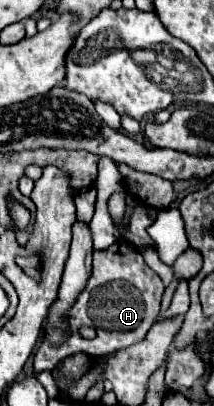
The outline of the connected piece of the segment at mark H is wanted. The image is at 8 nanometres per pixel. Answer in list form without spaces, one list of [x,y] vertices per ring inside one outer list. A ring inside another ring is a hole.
[[[119,238],[107,250],[93,250],[93,274],[87,282],[87,288],[79,294],[75,306],[67,314],[71,322],[71,338],[59,348],[49,346],[47,342],[41,342],[33,362],[35,372],[53,370],[59,362],[63,362],[67,356],[73,356],[77,352],[85,352],[89,356],[101,356],[101,354],[111,354],[141,342],[159,316],[163,290],[165,286],[159,274],[153,272],[143,262],[143,256],[139,254],[139,250],[131,248],[127,240]],[[113,280],[119,280],[119,282],[109,284]],[[83,326],[95,328],[97,336],[93,340],[81,338],[79,328]]]

